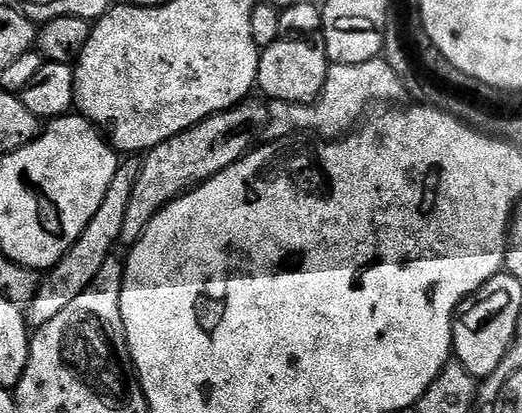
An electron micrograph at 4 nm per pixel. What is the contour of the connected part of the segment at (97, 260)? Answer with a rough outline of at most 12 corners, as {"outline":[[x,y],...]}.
{"outline":[[125,159],[83,235],[40,278],[34,330],[91,287],[118,247],[141,161]]}

